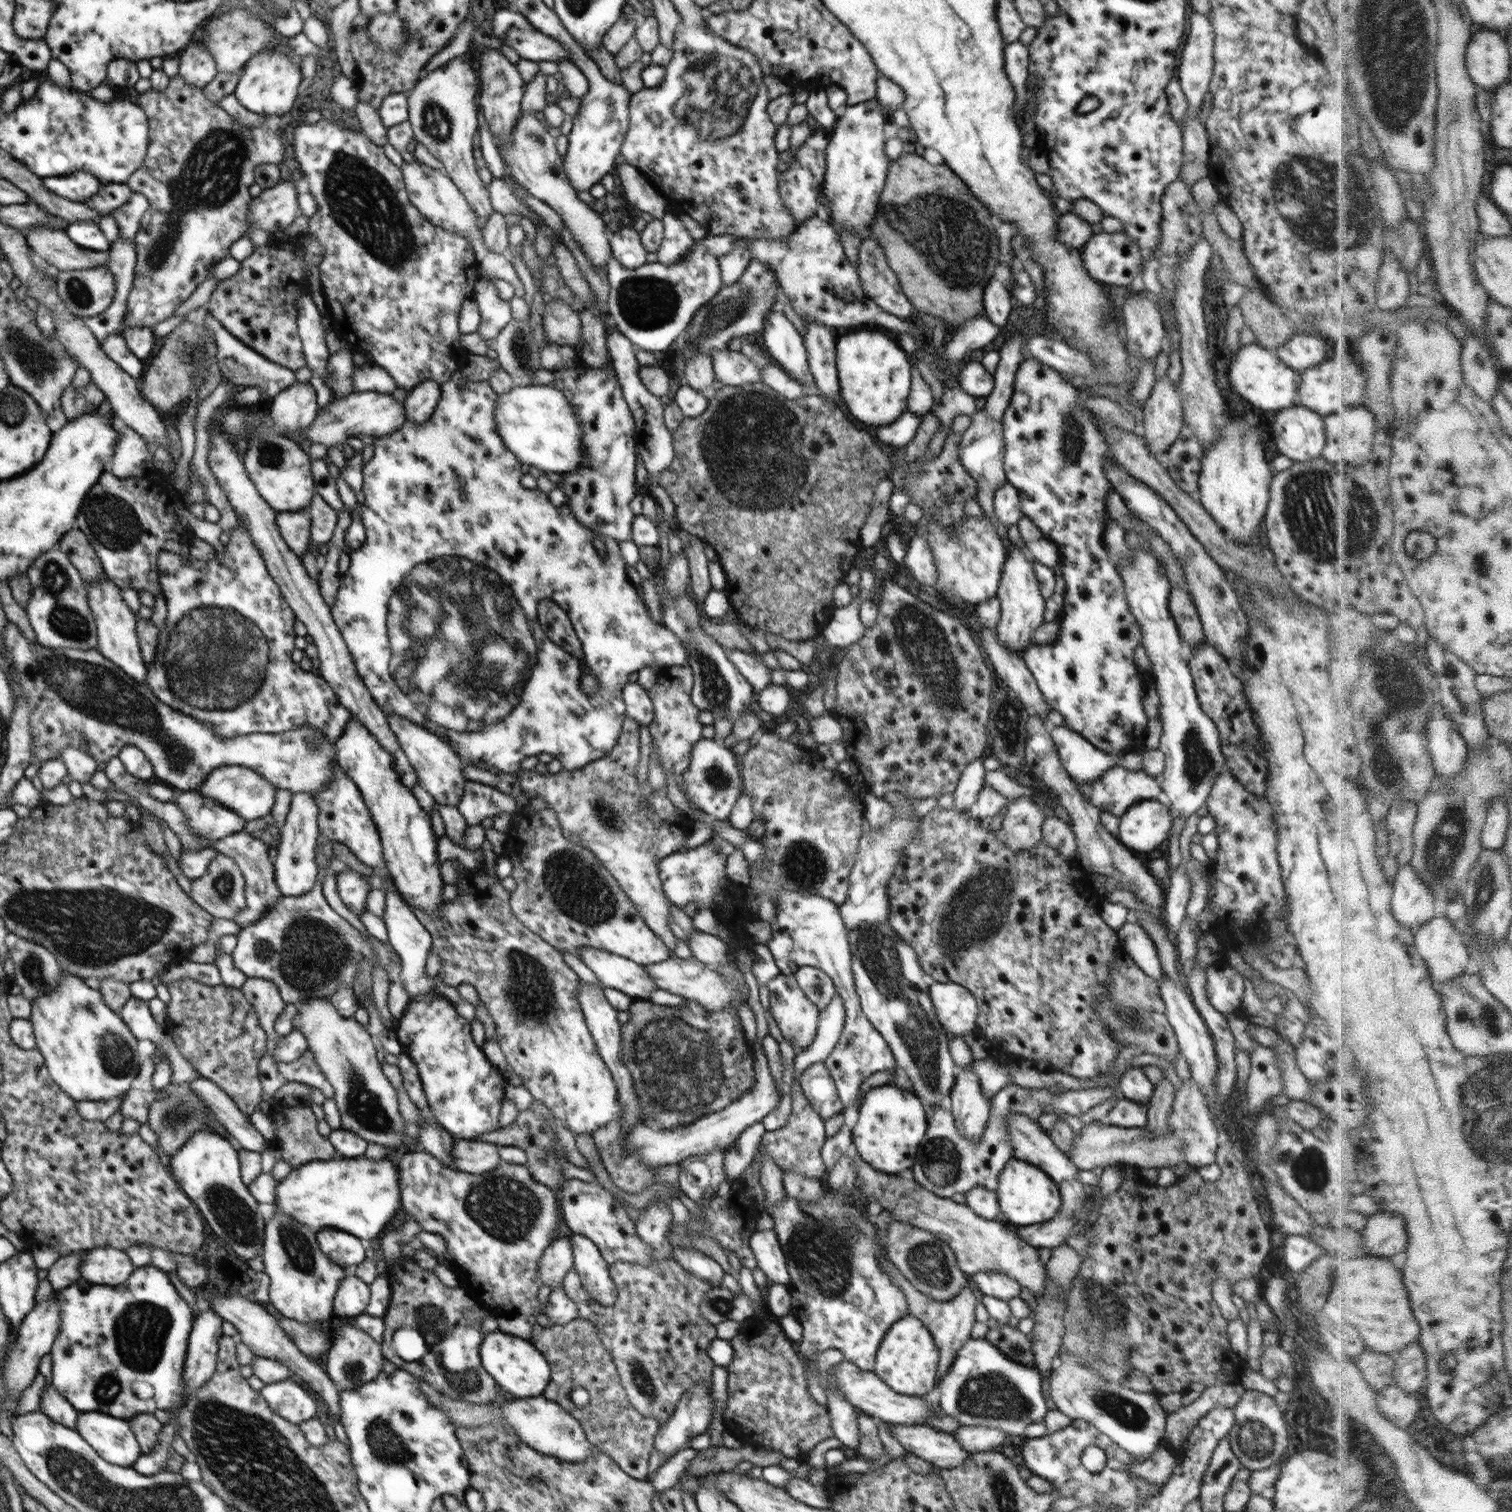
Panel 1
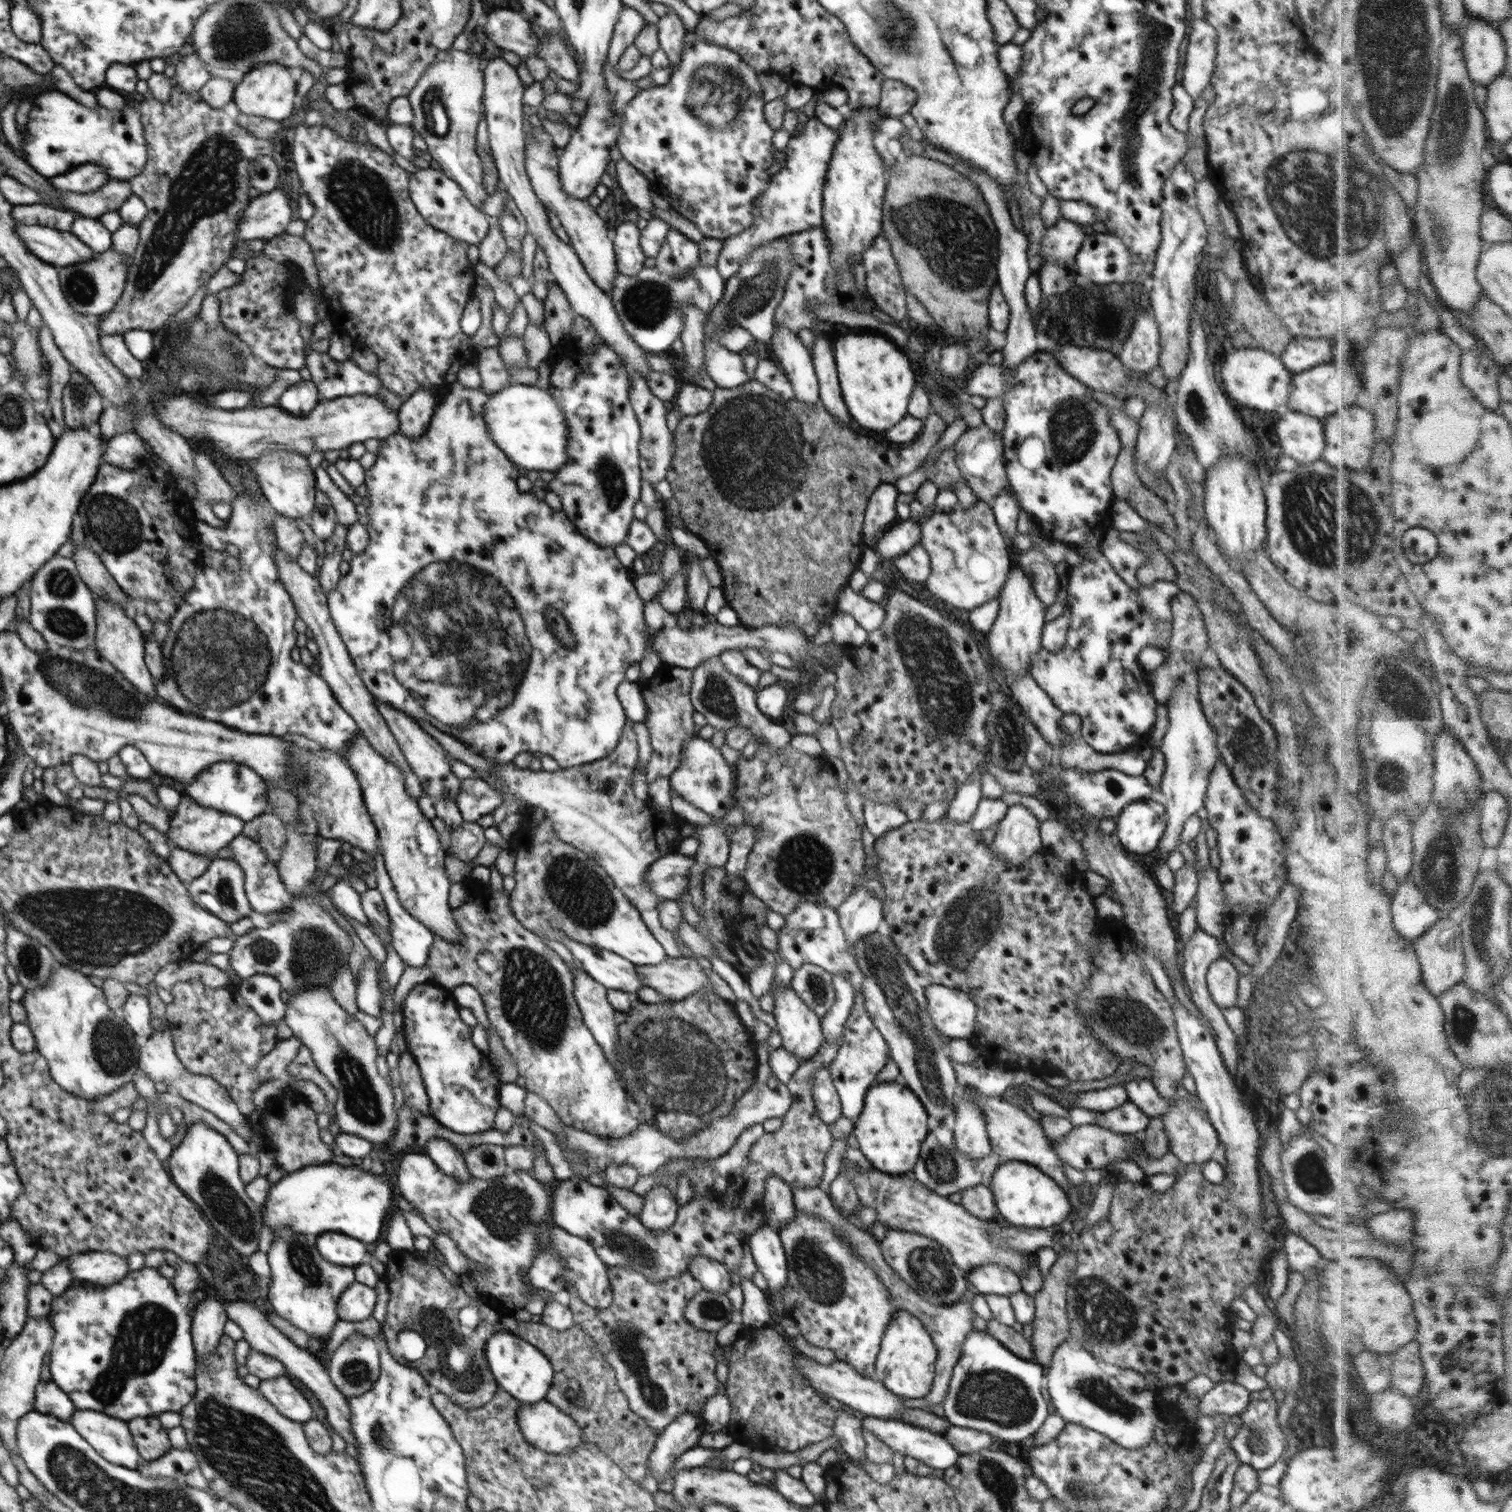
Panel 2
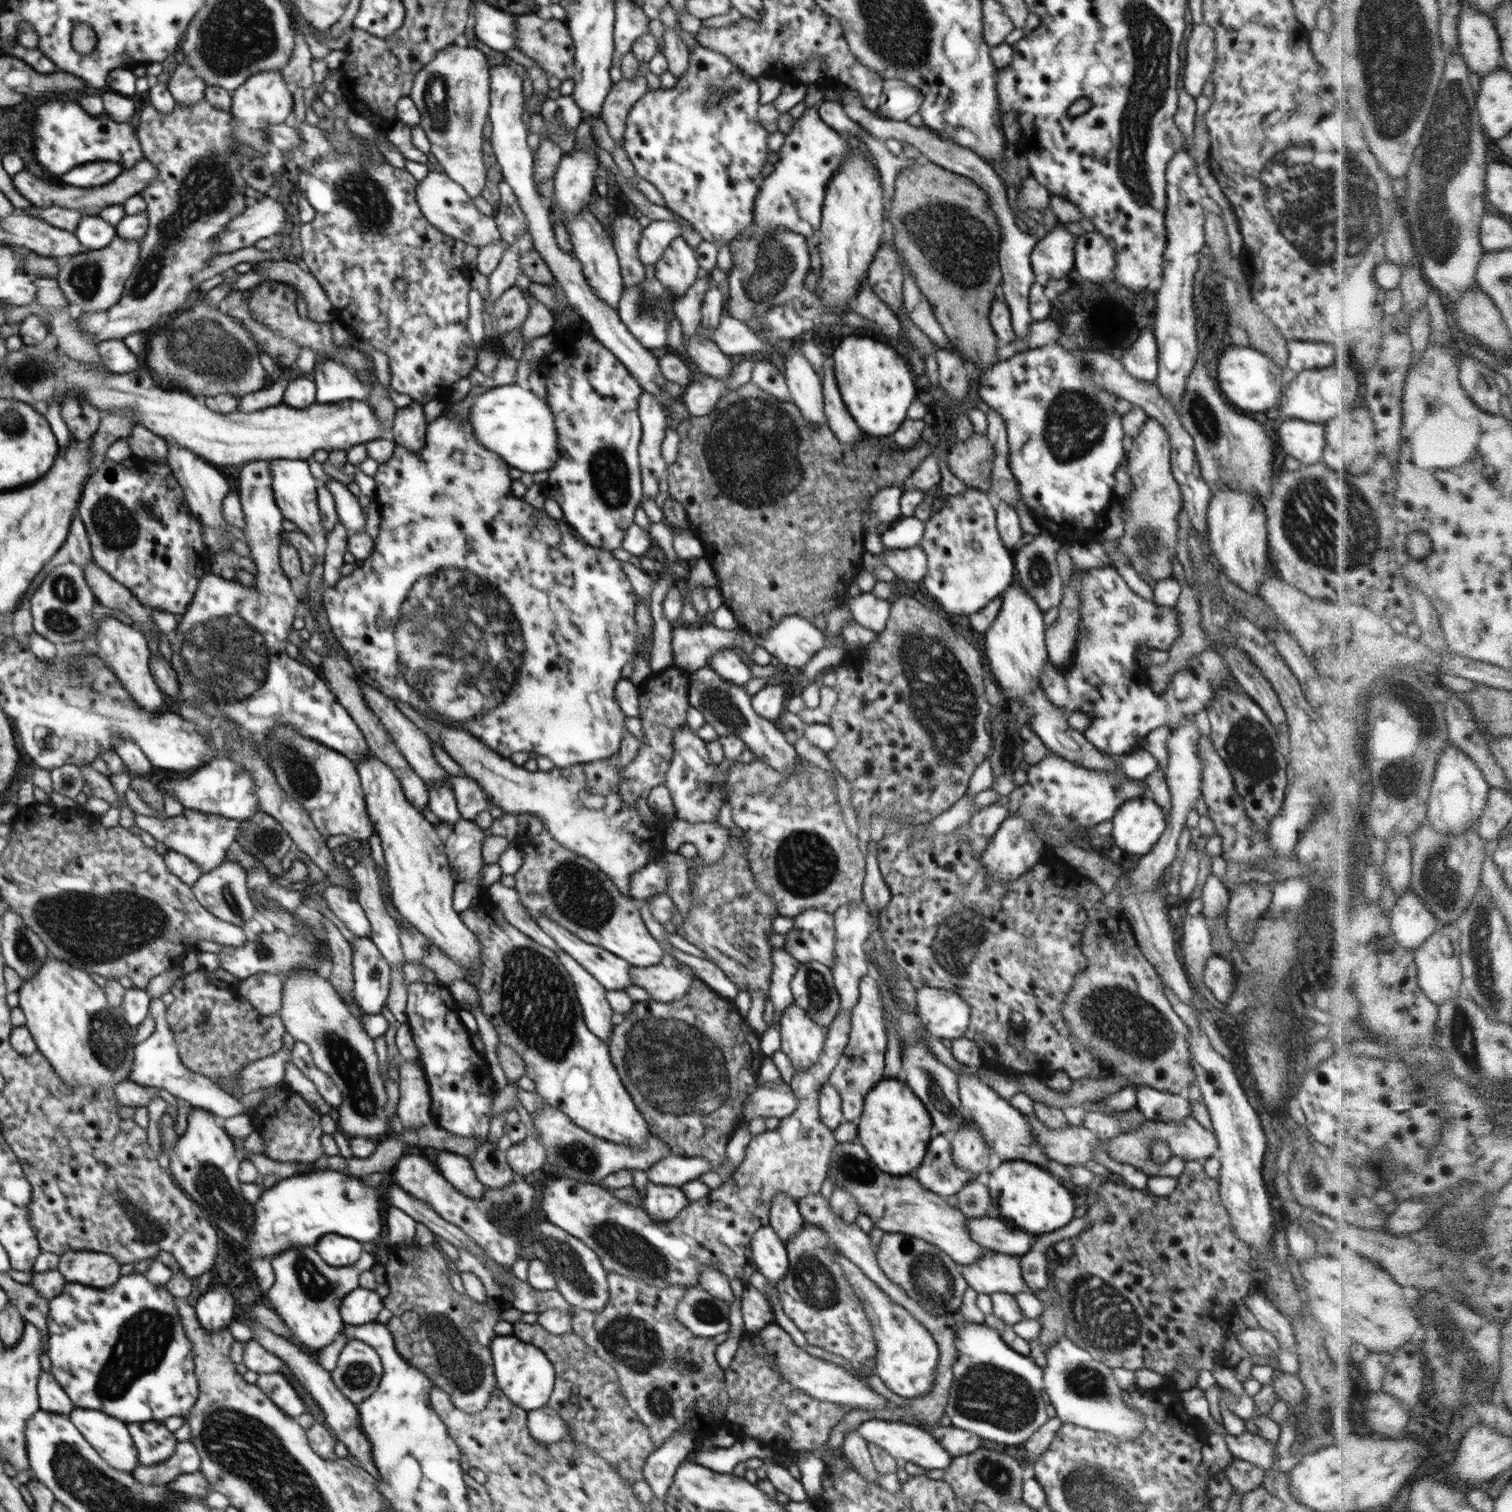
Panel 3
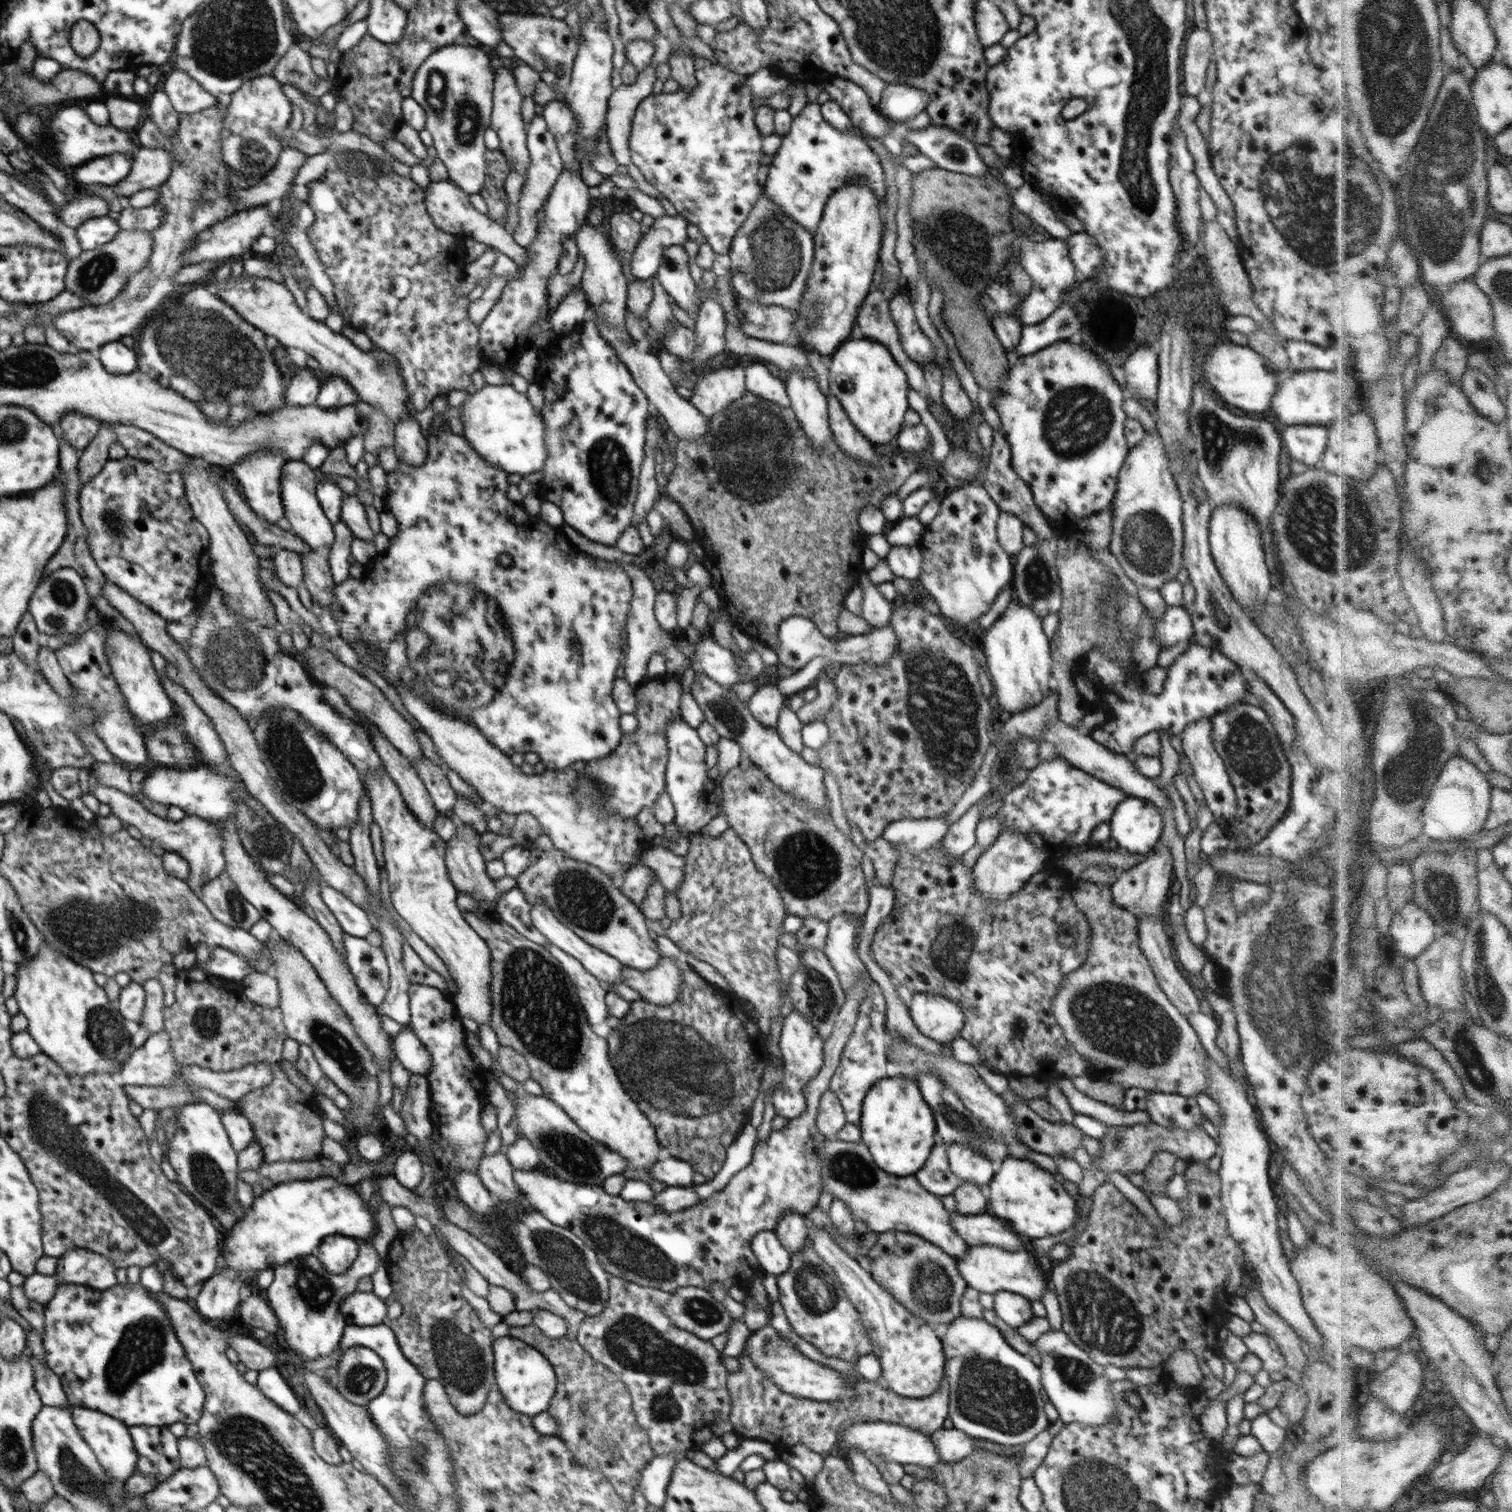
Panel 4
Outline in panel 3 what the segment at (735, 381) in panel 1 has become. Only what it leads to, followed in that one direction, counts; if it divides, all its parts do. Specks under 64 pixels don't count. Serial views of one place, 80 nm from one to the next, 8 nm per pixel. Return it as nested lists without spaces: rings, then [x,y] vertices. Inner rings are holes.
[[[699,333],[687,339],[683,336],[683,344],[700,372],[721,381],[729,379],[729,374],[735,366],[732,364],[731,356],[724,354],[714,341]]]

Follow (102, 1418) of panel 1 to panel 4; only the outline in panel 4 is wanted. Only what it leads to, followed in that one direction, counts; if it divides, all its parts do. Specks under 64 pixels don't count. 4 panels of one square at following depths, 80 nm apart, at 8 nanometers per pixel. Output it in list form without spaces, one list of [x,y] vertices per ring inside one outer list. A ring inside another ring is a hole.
[[[73,1407],[71,1412],[76,1412],[76,1424],[80,1424],[80,1432],[84,1432],[84,1436],[88,1436],[88,1444],[92,1444],[92,1449],[103,1469],[111,1478],[128,1480],[137,1470],[138,1458],[129,1426],[116,1417],[106,1416],[96,1409]]]

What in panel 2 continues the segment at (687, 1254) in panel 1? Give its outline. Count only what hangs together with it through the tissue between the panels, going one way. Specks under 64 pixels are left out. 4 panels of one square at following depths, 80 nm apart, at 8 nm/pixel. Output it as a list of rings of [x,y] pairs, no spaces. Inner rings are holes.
[[[695,1256],[689,1264],[689,1272],[708,1292],[727,1294],[731,1287],[731,1273],[724,1264],[720,1264],[720,1261],[716,1262],[705,1256]]]

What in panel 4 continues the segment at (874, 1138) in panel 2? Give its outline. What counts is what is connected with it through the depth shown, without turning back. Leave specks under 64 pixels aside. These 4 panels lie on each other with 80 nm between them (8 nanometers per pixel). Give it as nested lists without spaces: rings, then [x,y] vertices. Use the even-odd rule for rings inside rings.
[[[896,1076],[874,1084],[864,1098],[858,1125],[862,1132],[861,1142],[869,1148],[873,1161],[886,1173],[914,1175],[927,1163],[937,1130],[932,1108],[922,1097],[918,1082]]]

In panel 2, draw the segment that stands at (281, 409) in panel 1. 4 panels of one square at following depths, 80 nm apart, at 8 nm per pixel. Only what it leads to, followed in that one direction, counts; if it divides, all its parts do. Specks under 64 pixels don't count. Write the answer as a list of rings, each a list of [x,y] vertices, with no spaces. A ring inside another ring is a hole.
[[[300,380],[282,393],[276,406],[291,415],[306,416],[319,401],[316,385],[312,381]]]

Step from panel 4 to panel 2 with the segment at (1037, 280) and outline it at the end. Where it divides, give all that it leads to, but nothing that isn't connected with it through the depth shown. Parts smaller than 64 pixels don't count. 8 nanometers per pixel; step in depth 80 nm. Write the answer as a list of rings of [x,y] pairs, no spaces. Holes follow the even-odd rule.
[[[1063,217],[1056,224],[1046,229],[1046,233],[1040,241],[1042,264],[1051,262],[1062,267],[1065,262],[1073,260],[1080,250],[1086,234],[1078,223],[1074,223]]]

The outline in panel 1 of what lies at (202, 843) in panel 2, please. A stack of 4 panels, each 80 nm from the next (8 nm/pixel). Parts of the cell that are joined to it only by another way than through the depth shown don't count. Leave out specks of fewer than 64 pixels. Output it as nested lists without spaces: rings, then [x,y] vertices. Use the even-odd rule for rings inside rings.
[[[196,790],[179,792],[176,803],[187,816],[189,828],[202,839],[220,841],[245,827],[240,815]]]

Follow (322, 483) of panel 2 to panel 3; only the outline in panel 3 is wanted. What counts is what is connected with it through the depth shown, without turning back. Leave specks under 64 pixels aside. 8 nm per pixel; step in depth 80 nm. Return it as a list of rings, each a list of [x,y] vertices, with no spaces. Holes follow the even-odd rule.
[[[326,481],[324,485],[333,494],[339,523],[343,524],[349,533],[365,532],[366,513],[358,503],[358,497],[350,493],[340,481]]]

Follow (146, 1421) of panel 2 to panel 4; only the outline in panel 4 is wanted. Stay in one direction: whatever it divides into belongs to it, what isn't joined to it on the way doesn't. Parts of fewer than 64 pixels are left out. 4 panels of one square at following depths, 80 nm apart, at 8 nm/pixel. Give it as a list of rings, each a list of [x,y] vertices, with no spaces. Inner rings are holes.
[[[131,1426],[129,1431],[138,1453],[137,1470],[146,1478],[166,1481],[181,1468],[179,1438],[167,1426]]]

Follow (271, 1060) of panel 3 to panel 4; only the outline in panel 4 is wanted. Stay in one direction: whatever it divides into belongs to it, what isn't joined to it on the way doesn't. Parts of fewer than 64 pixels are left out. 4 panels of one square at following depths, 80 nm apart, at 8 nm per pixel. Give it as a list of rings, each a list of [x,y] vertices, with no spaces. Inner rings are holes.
[[[180,1065],[182,1079],[196,1087],[204,1087],[220,1096],[238,1102],[251,1090],[270,1086],[274,1082],[272,1065],[247,1065],[238,1071],[224,1073],[212,1072],[211,1069],[197,1066]]]

